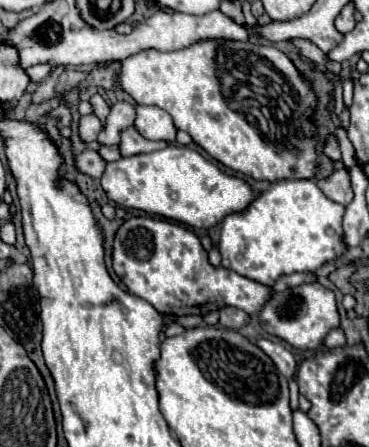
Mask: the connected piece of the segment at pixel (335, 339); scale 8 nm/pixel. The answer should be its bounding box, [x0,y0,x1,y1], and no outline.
[324,327,346,349]

